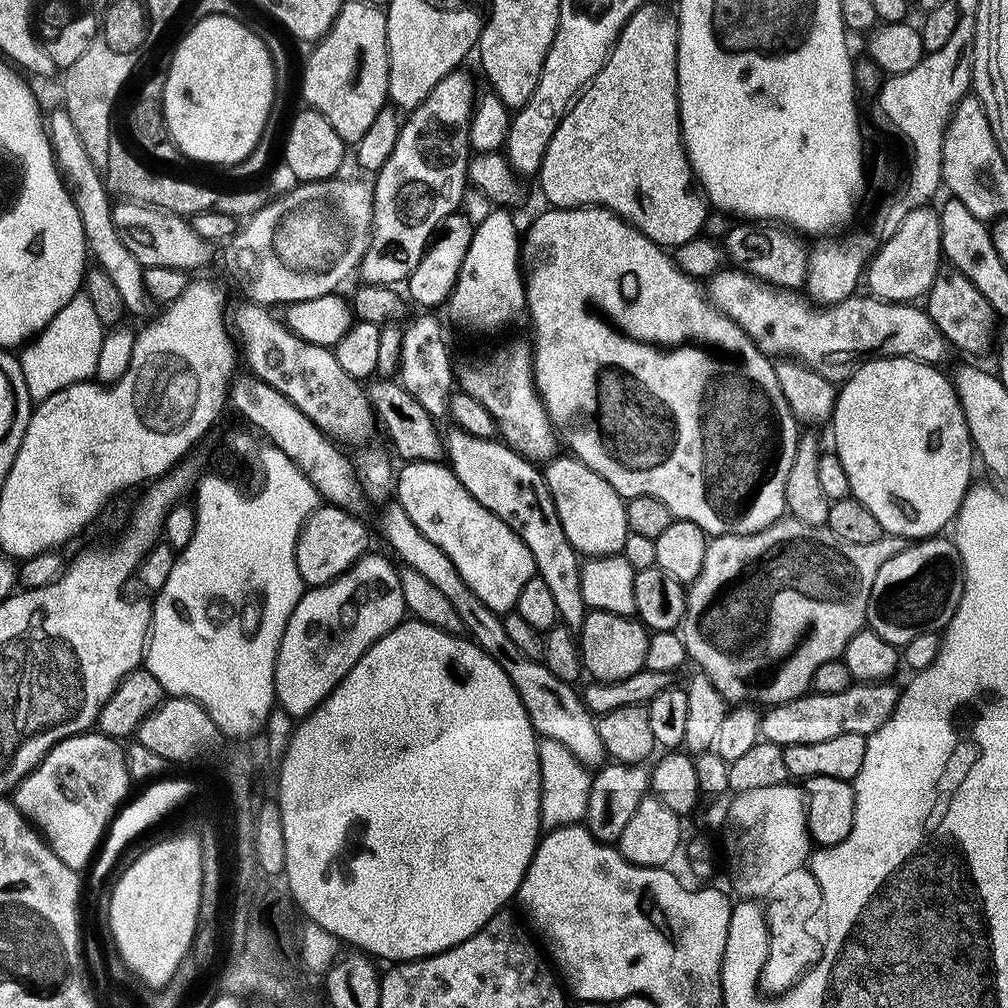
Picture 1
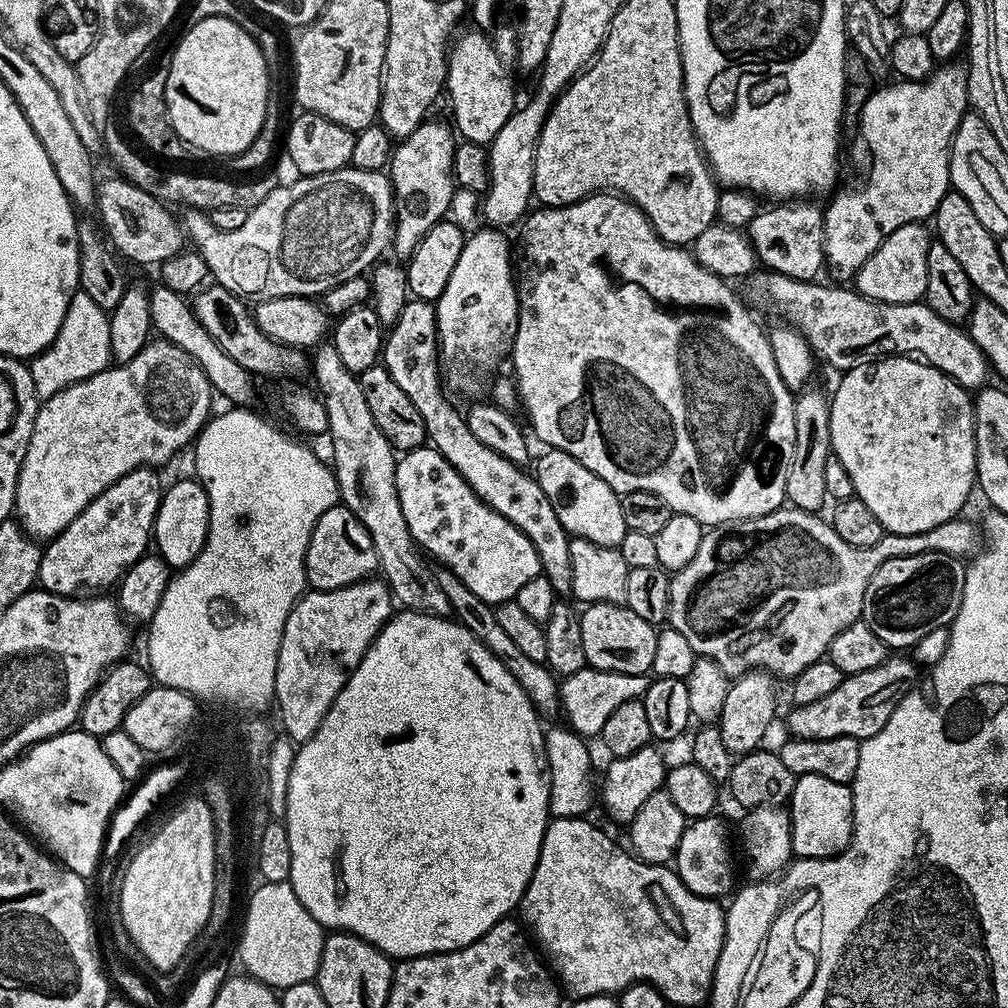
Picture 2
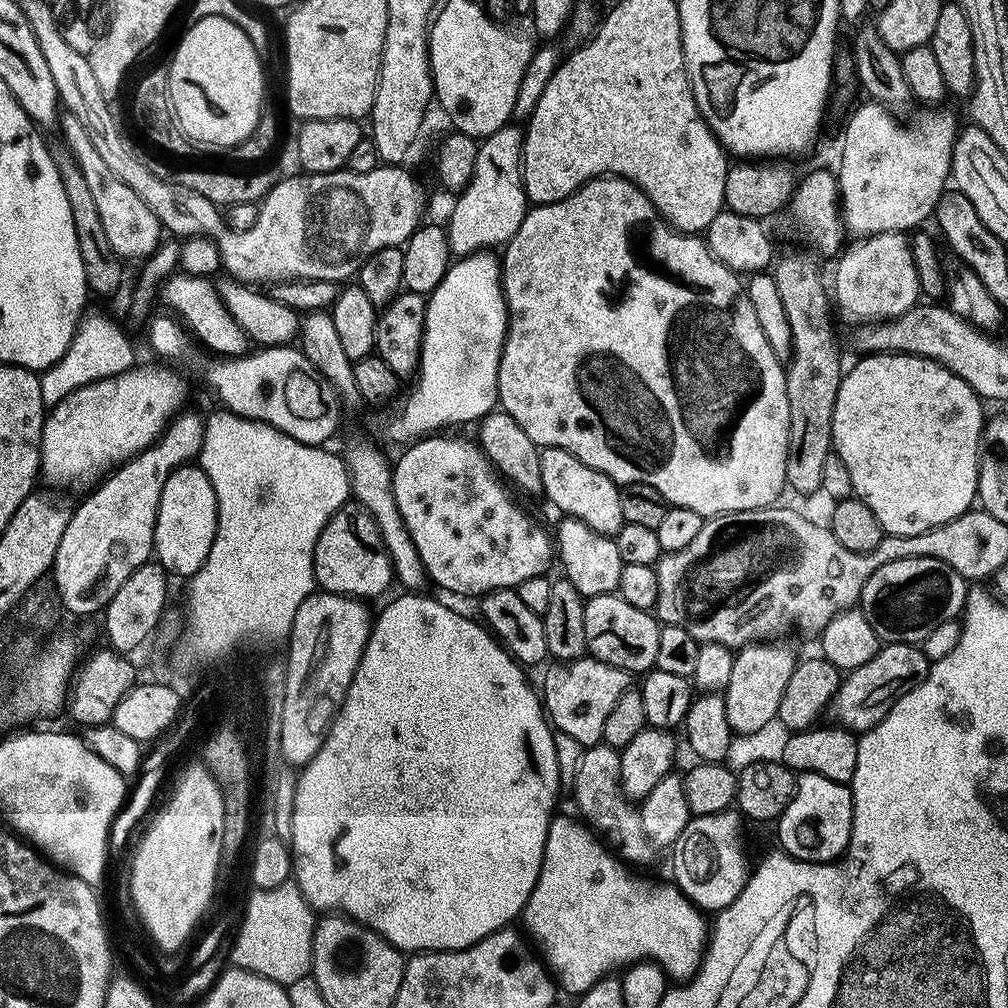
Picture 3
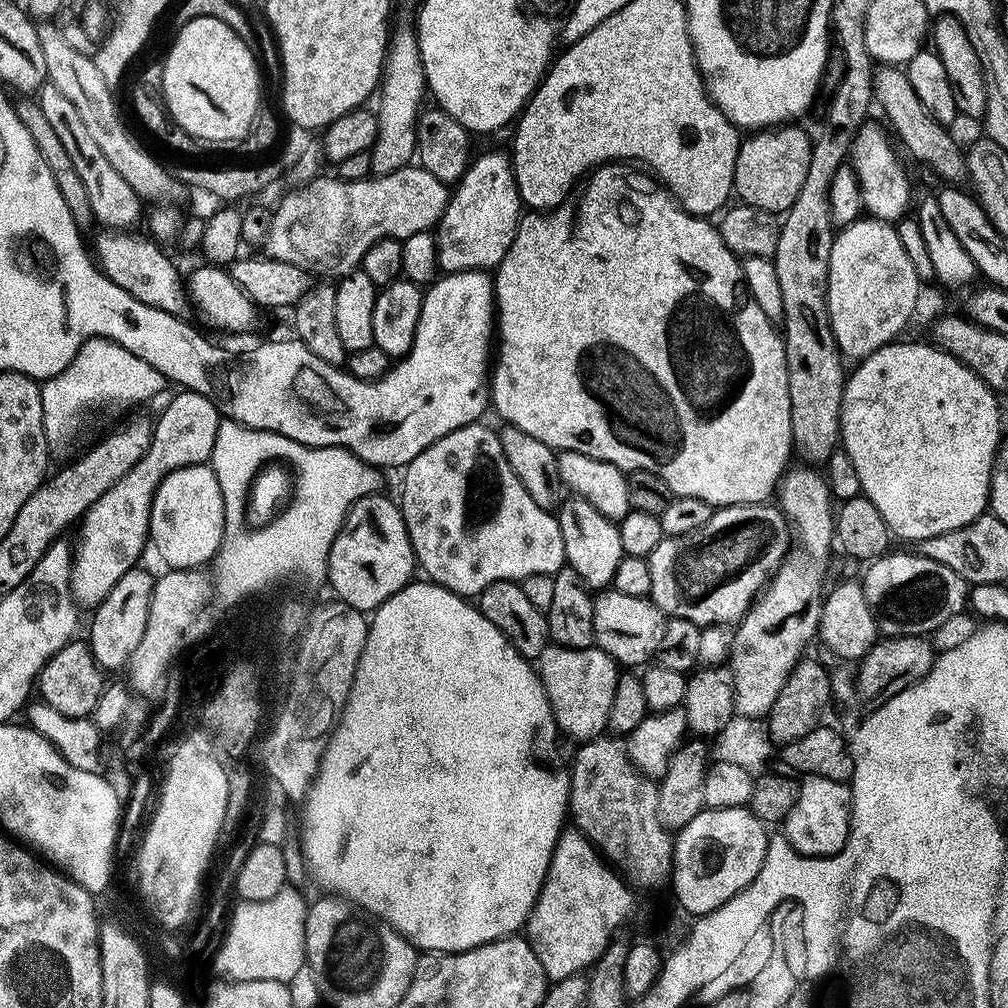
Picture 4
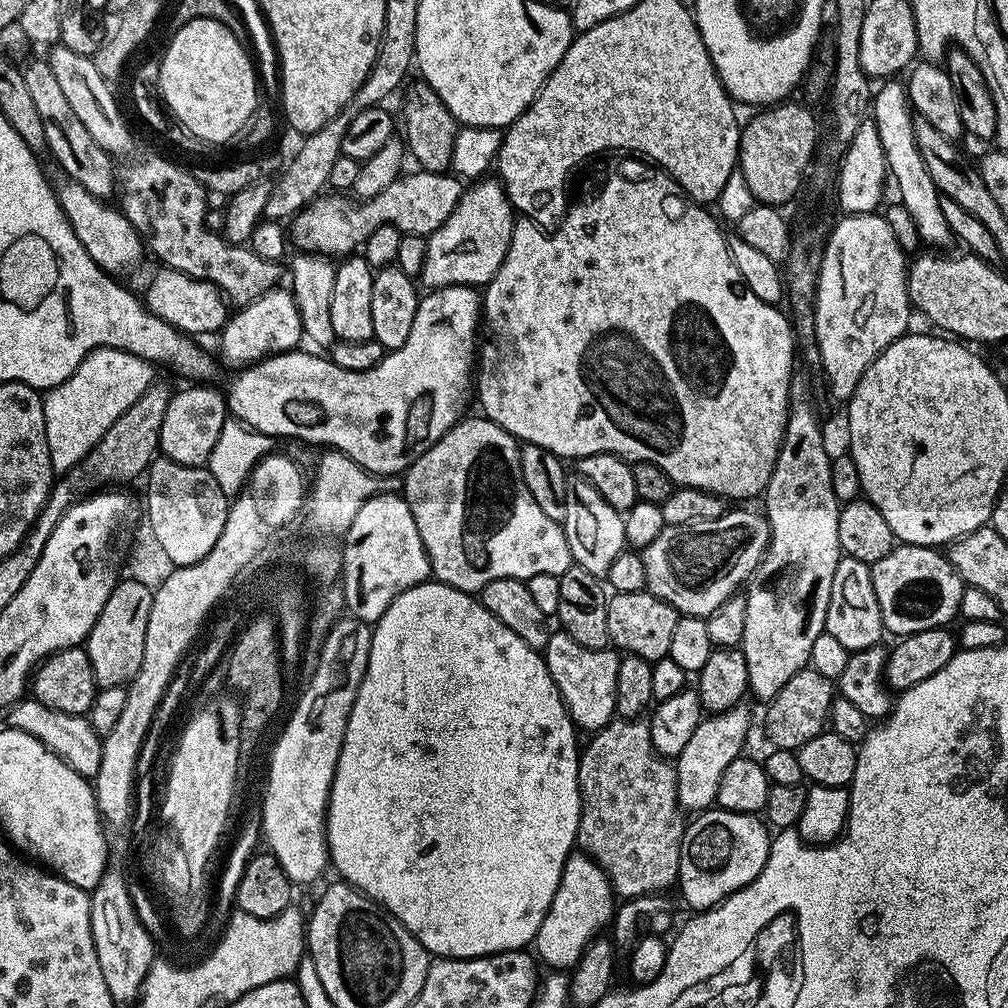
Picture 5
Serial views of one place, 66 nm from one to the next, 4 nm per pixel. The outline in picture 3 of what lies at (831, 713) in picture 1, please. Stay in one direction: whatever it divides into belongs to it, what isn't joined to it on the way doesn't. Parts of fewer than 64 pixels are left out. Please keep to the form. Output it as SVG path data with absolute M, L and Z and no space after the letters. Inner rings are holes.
M885 643L866 662L866 666L851 669L841 679L840 688L830 704L831 711L836 711L837 725L843 726L850 732L863 734L869 732L914 686L918 686L928 676L930 662L926 658L923 647L915 644L889 644Z

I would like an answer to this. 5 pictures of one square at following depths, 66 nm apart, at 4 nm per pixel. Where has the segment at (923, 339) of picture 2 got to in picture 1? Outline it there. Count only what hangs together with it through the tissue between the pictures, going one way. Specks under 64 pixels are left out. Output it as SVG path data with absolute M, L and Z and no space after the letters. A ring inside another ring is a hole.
M739 270L715 272L710 277L709 284L706 292L708 299L723 315L731 317L765 356L795 358L815 372L831 374L835 368L844 368L847 364L855 365L882 356L910 356L924 364L940 366L950 353L950 343L940 332L939 326L934 324L923 307L912 302L889 302L877 300L871 294L855 294L837 304L817 306L799 291L772 287L761 283L758 277Z

